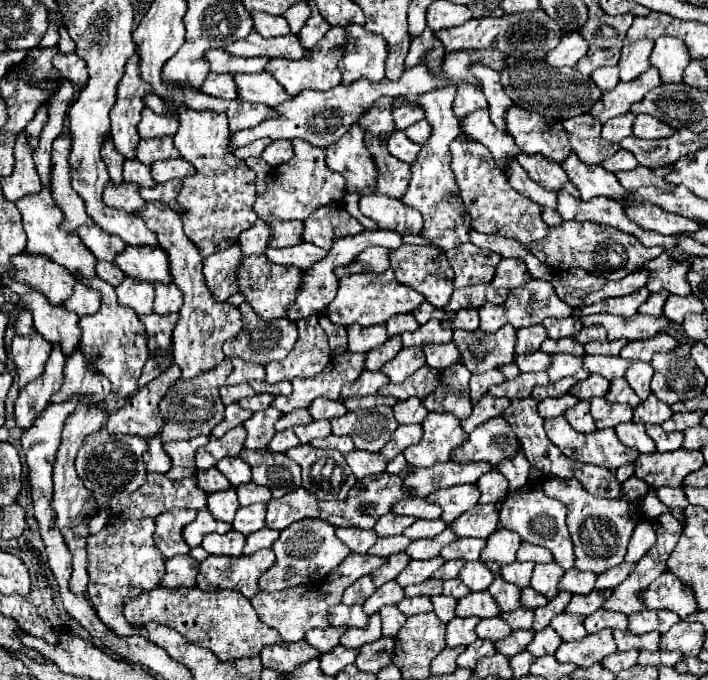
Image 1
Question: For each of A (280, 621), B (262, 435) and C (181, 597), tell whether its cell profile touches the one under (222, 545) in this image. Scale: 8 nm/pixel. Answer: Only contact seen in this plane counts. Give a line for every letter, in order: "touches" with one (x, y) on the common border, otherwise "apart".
A: apart
B: apart
C: apart

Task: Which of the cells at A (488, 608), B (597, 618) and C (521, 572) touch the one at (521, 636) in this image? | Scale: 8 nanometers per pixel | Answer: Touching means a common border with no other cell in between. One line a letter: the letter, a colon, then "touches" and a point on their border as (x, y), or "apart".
A: apart
B: apart
C: apart

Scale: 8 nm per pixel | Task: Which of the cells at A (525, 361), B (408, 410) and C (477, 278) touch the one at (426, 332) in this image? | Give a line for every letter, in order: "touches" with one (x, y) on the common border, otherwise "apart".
A: apart
B: apart
C: apart

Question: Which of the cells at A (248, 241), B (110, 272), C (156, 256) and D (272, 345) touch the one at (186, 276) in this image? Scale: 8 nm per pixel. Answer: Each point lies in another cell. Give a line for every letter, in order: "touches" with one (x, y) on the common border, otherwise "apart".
A: apart
B: apart
C: touches (168, 261)
D: touches (236, 334)

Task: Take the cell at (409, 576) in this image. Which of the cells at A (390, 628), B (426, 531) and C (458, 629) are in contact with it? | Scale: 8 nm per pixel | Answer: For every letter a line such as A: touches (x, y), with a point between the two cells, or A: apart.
A: apart
B: apart
C: apart

